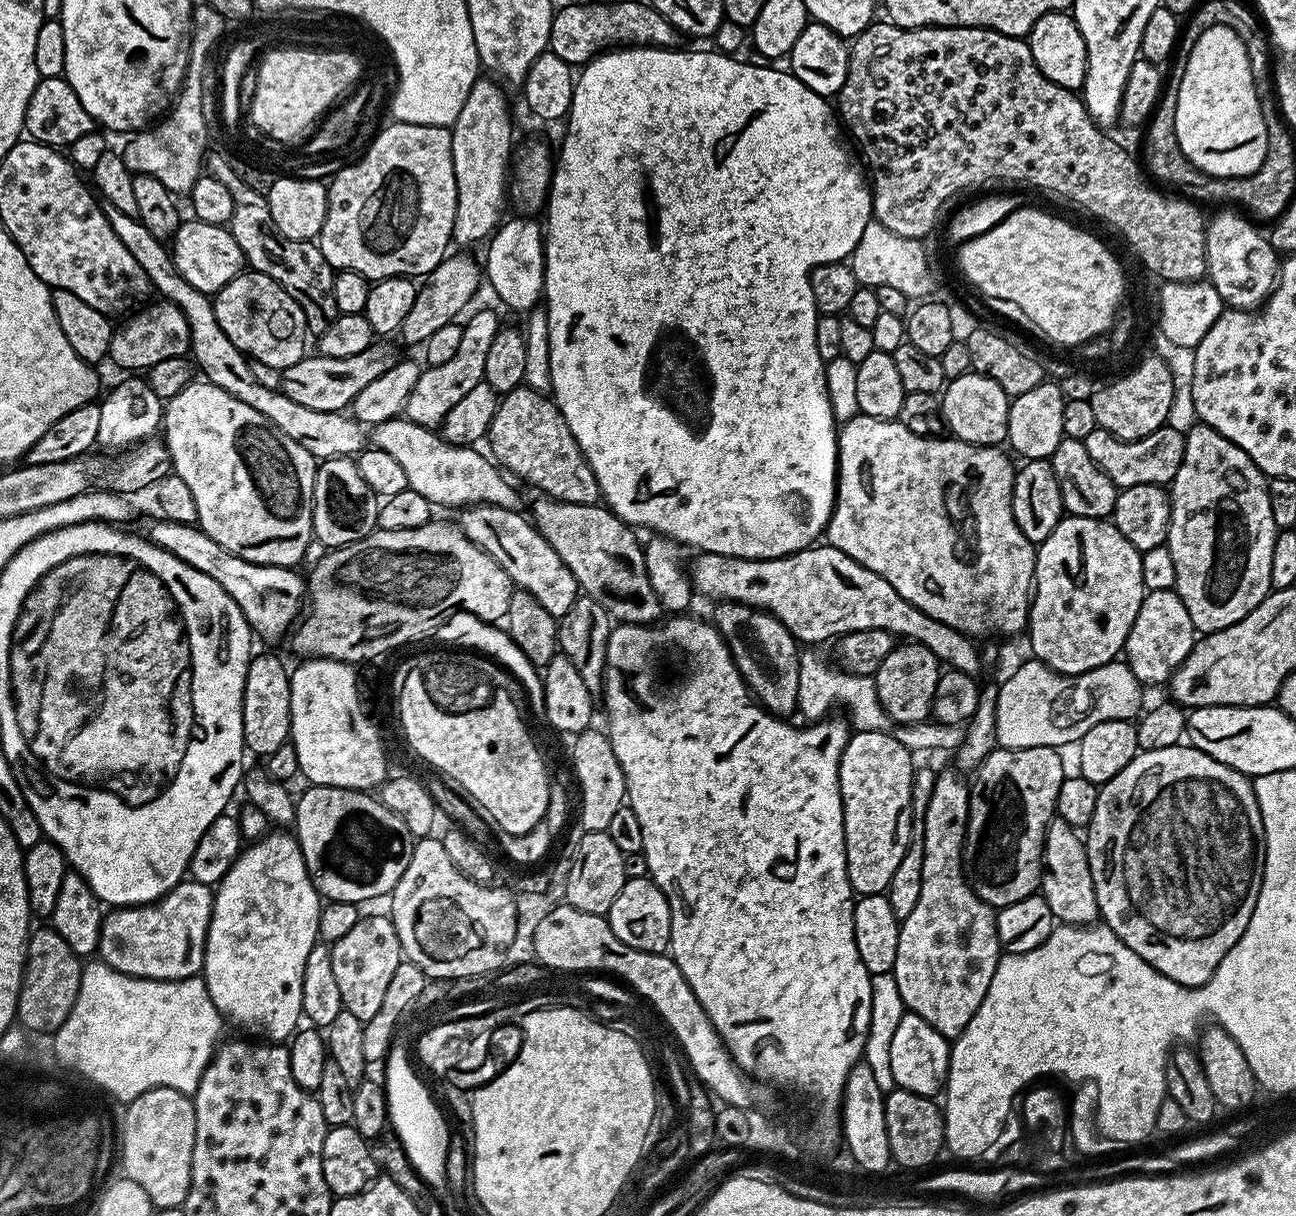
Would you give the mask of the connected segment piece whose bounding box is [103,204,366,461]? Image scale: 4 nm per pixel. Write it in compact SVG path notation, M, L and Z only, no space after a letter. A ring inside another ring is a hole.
M104 204L103 210L114 234L118 234L118 238L122 238L122 246L126 246L126 250L130 250L130 255L138 258L138 266L142 266L142 270L146 270L149 285L155 291L157 288L161 292L159 295L165 301L176 304L188 319L191 340L190 356L195 367L199 371L200 368L204 371L201 372L203 379L226 390L226 394L234 394L234 398L238 398L238 402L246 402L246 406L254 406L254 410L258 410L258 414L262 414L274 426L278 426L278 430L282 430L282 434L286 434L286 438L294 438L294 442L298 442L298 446L302 446L302 450L315 456L317 461L329 460L335 456L352 458L364 451L366 447L365 425L358 423L351 415L344 412L310 410L310 406L301 406L298 402L294 402L294 398L286 398L284 392L262 386L262 382L258 382L258 378L254 378L254 374L250 374L249 358L240 352L239 348L234 346L233 342L230 342L230 339L222 332L215 317L213 301L205 293L194 290L194 286L190 286L190 282L186 282L186 278L182 278L182 274L178 274L169 245L163 240L154 238L154 234L150 234L150 230L146 230L146 226L142 226L139 218L122 214L122 210L118 210L118 206Z

